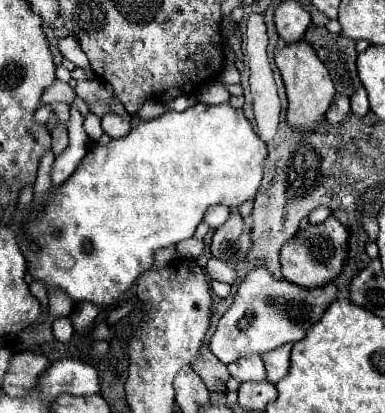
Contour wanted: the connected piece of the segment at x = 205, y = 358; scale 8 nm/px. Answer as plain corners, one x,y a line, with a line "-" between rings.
201,345
199,359
195,359
191,369
203,379
203,383
207,385
209,391
215,391
215,393
225,393
227,391
227,381
229,381
227,365
221,363
211,353
211,349
207,345

